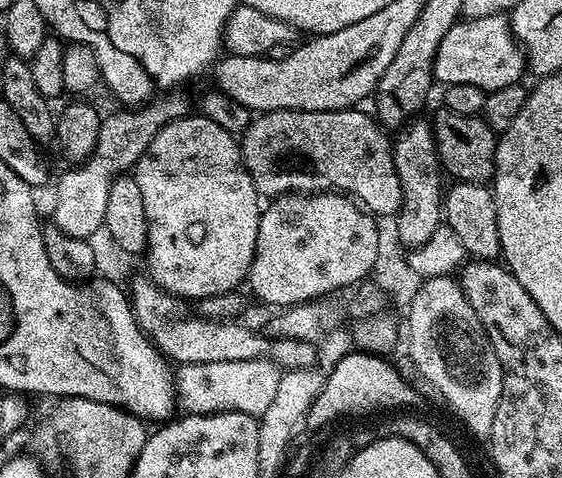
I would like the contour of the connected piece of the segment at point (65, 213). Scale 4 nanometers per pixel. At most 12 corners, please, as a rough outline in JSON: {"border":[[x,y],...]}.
{"border":[[184,91],[106,115],[95,150],[57,180],[52,227],[89,240]]}

